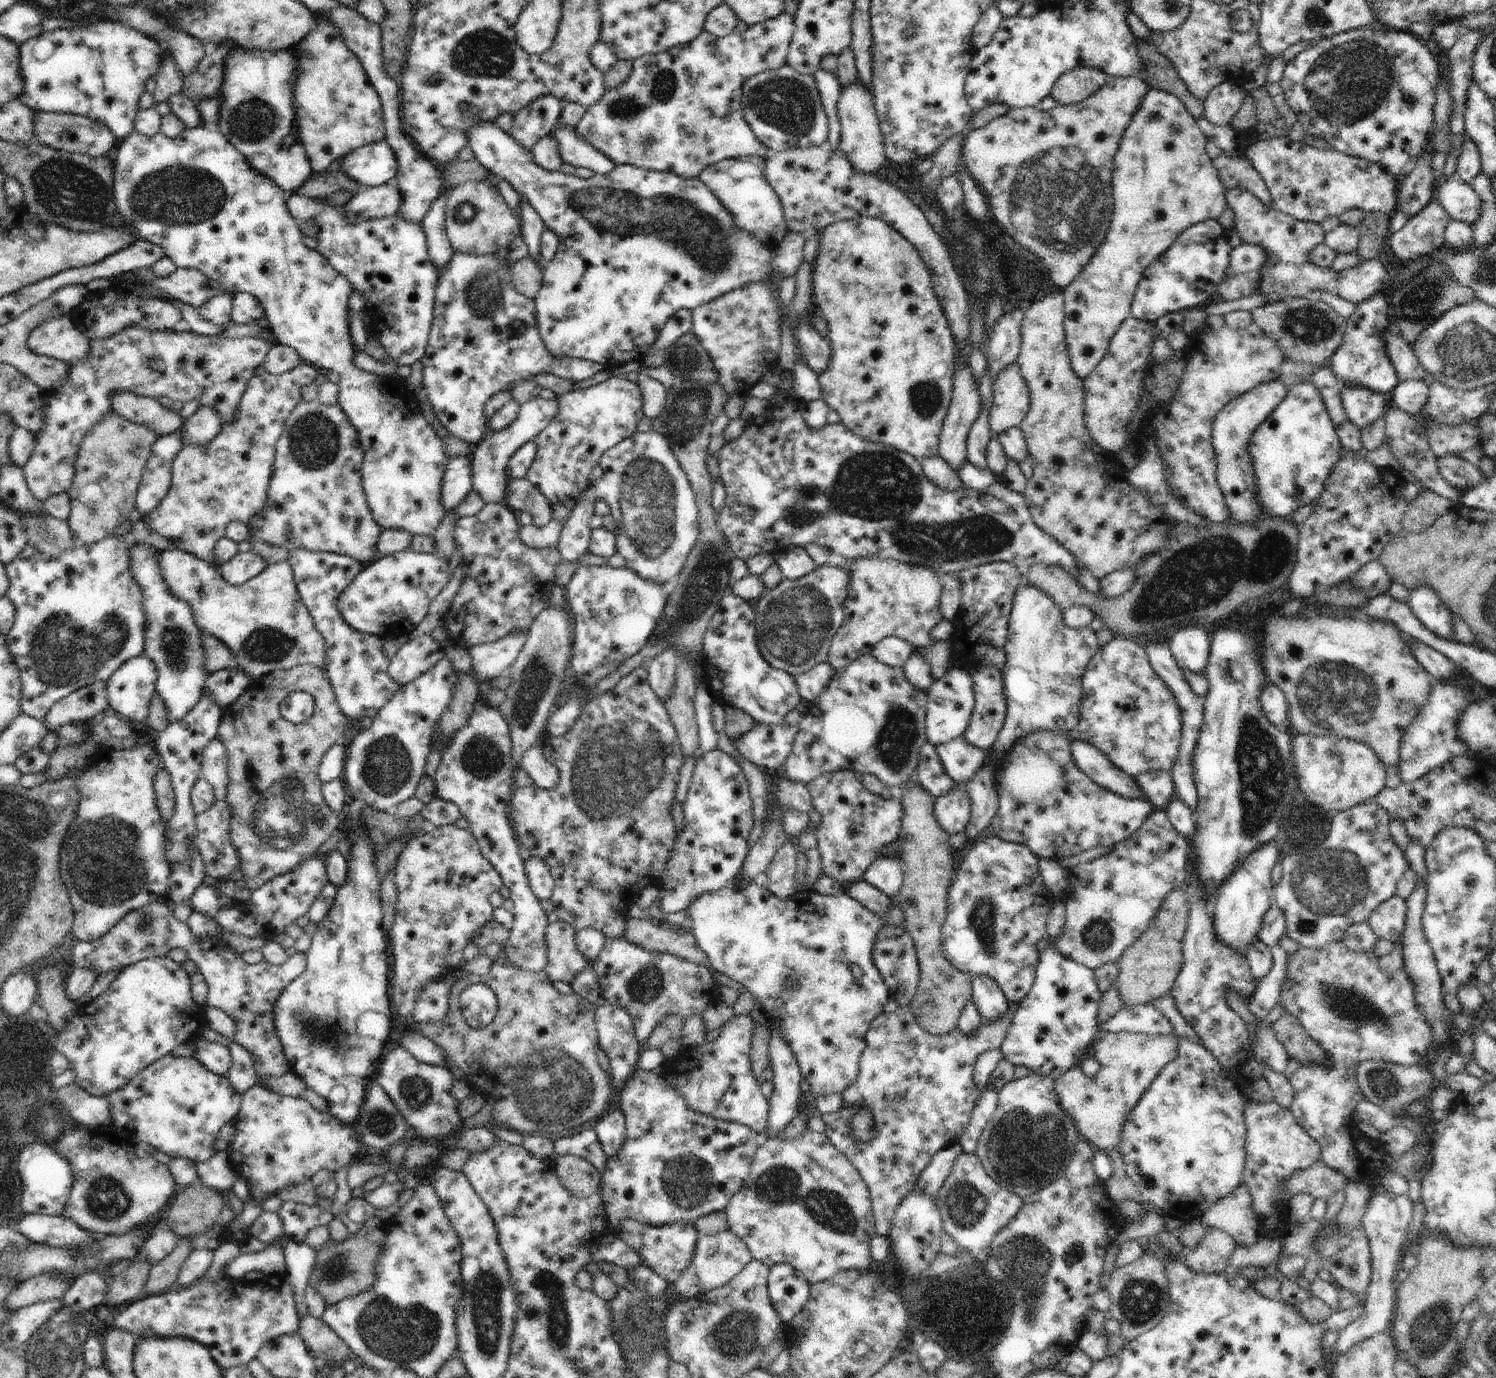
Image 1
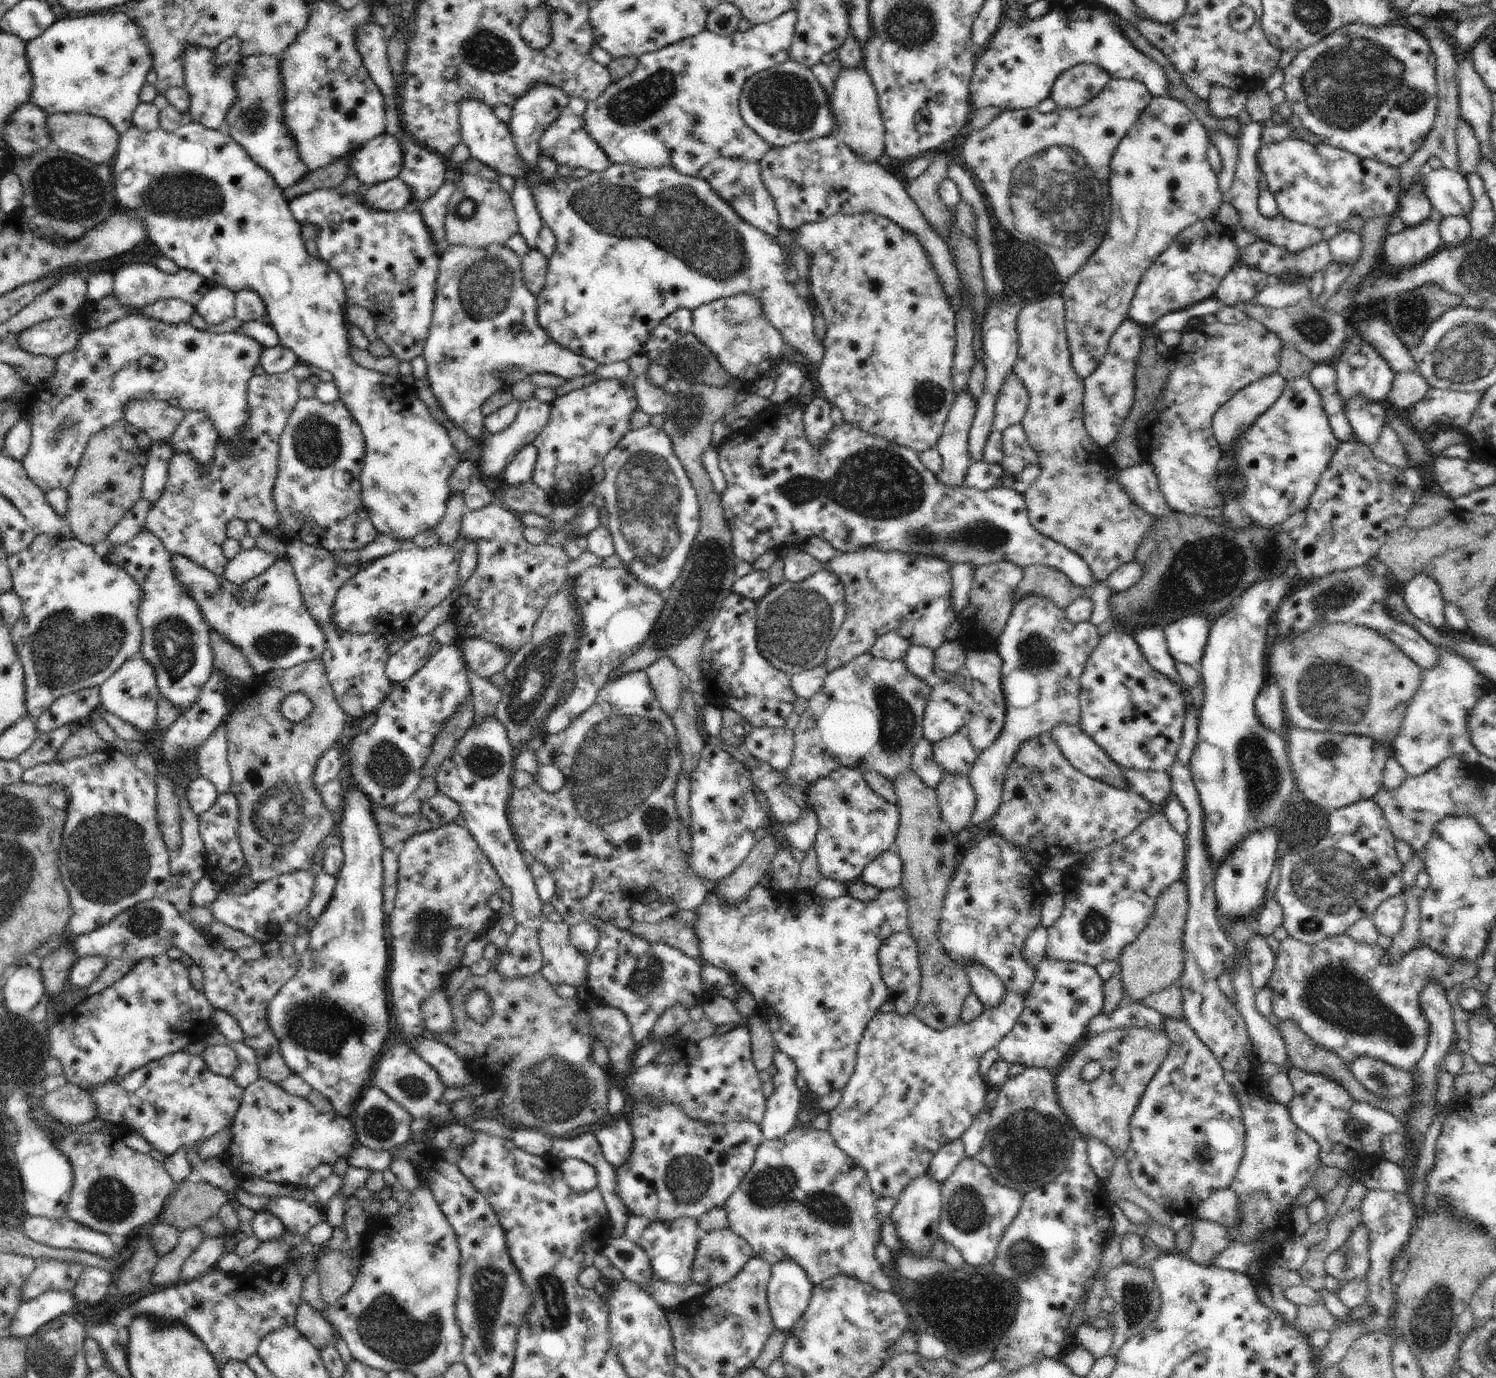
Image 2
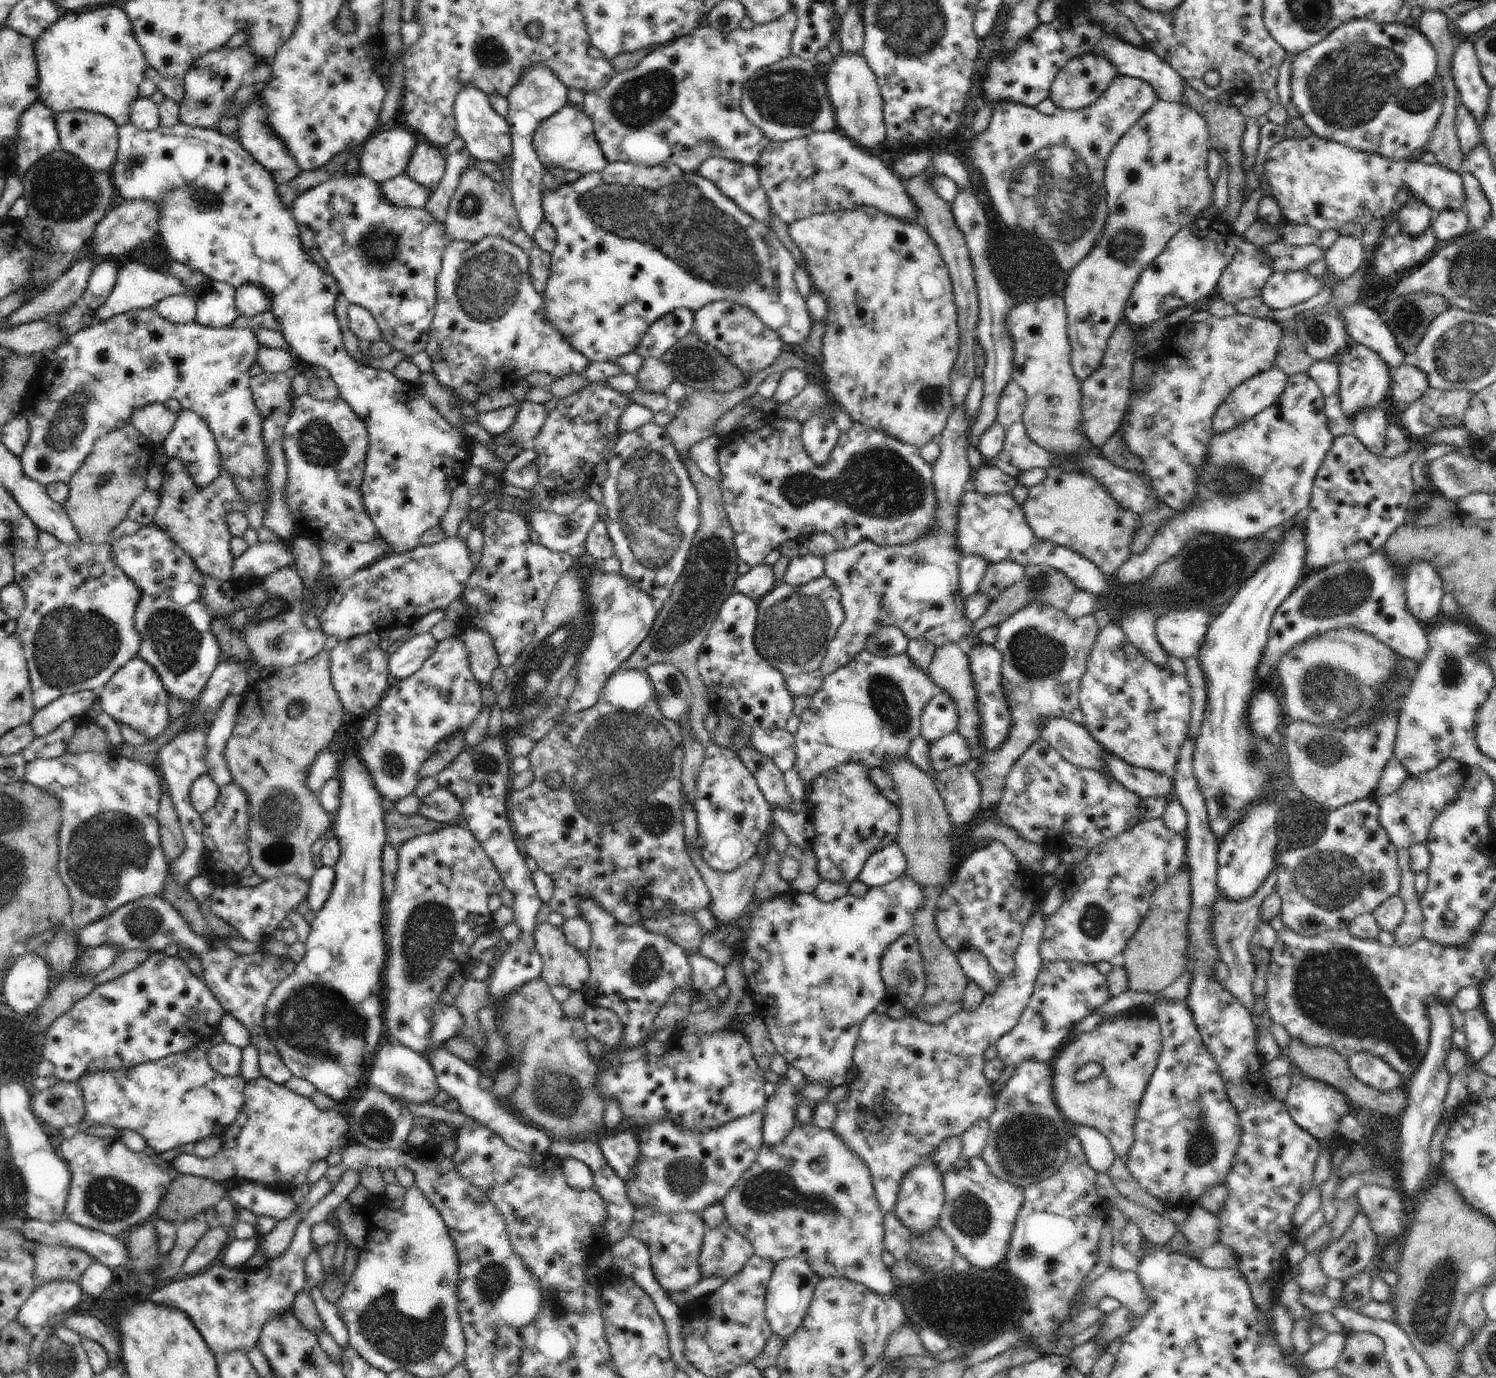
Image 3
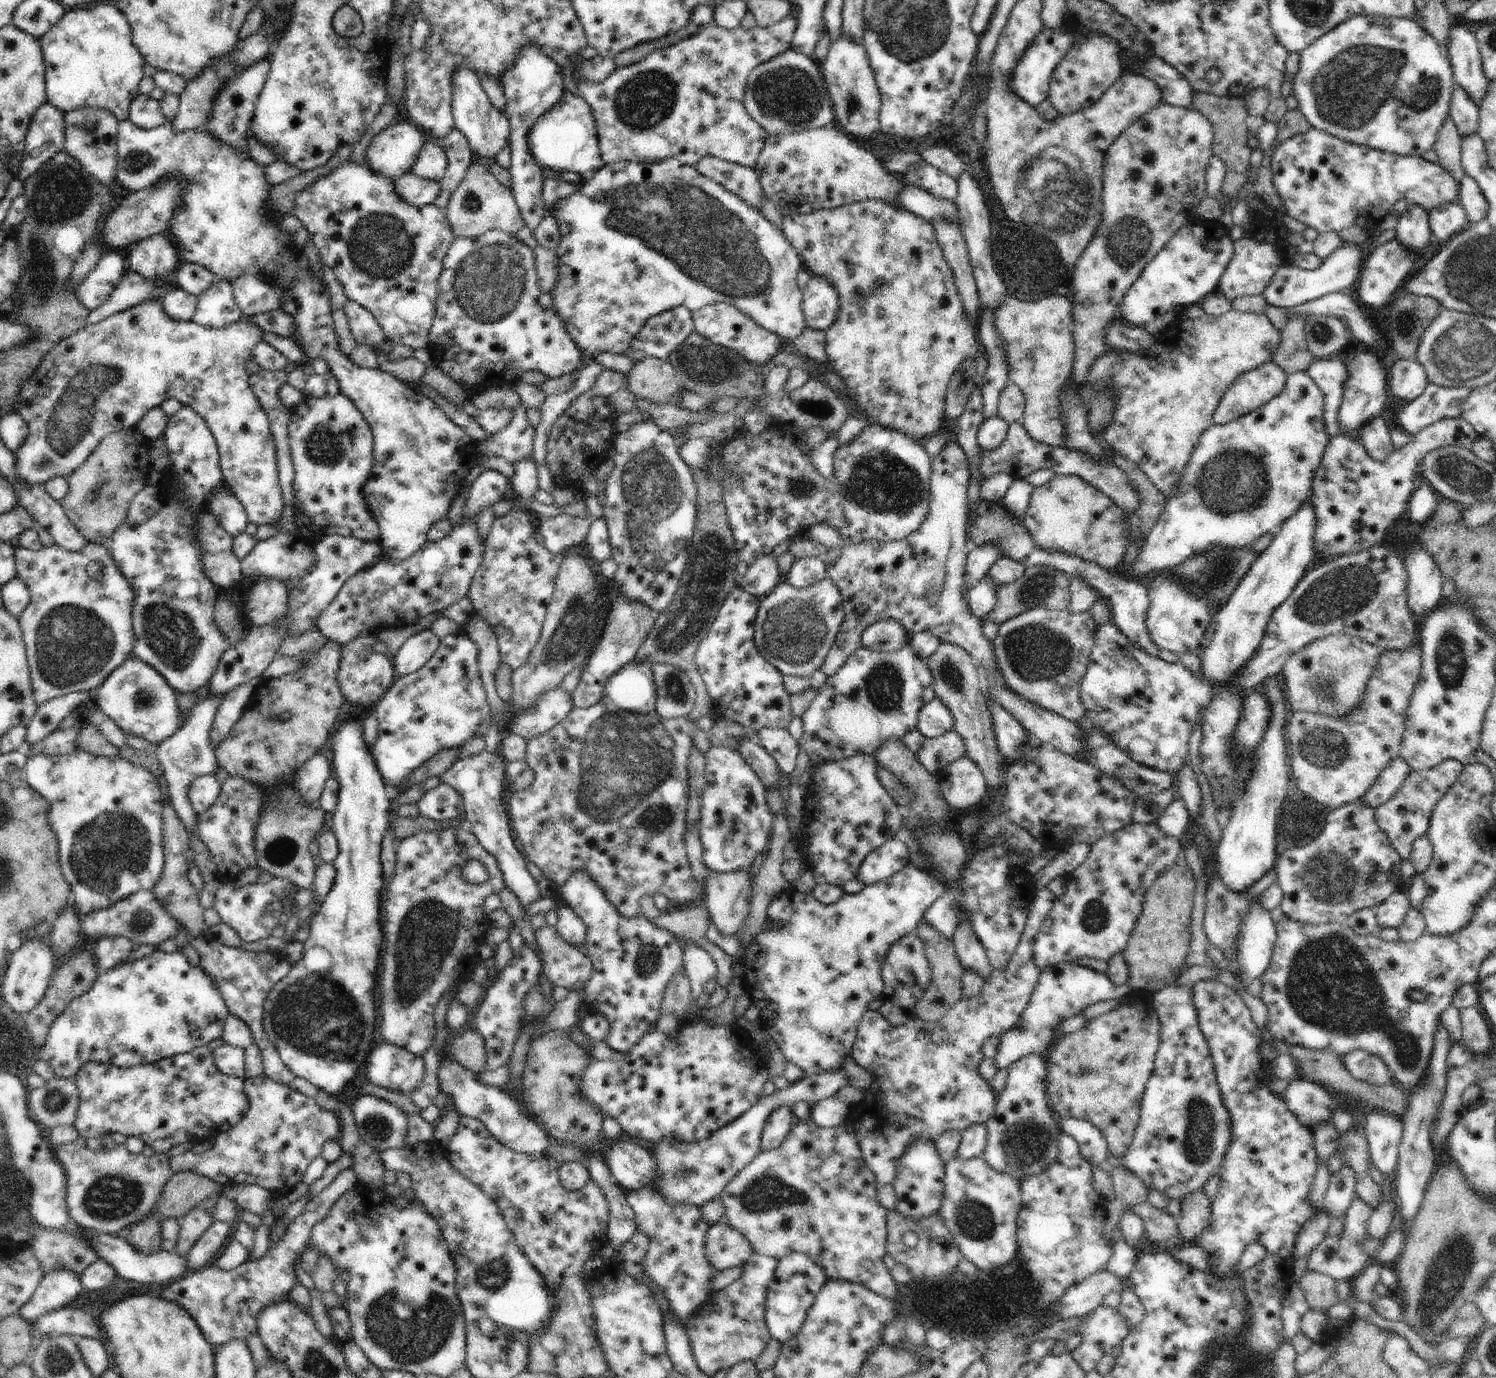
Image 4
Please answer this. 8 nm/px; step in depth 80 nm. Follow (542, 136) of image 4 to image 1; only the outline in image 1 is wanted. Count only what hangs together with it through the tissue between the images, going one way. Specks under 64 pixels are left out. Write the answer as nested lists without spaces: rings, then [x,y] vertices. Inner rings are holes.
[[[566,124],[555,126],[551,132],[552,138],[558,142],[563,163],[574,167],[585,167],[599,174],[608,174],[617,166],[608,156],[596,150],[592,144],[588,144],[588,140],[580,138],[576,134],[576,126],[566,126]]]

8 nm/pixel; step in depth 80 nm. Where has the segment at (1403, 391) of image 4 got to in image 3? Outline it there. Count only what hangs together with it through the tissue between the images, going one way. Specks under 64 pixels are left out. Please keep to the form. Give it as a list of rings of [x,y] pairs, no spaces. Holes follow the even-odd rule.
[[[1402,362],[1391,376],[1392,398],[1406,406],[1412,405],[1429,388],[1427,375],[1418,366]]]

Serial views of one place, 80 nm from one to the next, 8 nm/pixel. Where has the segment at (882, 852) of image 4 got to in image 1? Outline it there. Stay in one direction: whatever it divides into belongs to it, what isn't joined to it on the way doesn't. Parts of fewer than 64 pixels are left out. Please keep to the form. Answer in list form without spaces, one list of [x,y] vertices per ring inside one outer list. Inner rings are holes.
[[[880,856],[866,870],[863,875],[863,881],[872,884],[888,897],[894,897],[900,892],[903,886],[903,865],[901,859],[888,858],[888,856]]]

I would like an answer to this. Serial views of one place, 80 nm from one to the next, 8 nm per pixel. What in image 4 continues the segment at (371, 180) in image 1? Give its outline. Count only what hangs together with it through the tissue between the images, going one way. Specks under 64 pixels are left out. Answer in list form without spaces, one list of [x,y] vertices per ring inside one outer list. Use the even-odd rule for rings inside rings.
[[[395,121],[372,139],[365,158],[370,169],[394,180],[411,172],[420,149],[428,141],[428,136],[412,122]]]

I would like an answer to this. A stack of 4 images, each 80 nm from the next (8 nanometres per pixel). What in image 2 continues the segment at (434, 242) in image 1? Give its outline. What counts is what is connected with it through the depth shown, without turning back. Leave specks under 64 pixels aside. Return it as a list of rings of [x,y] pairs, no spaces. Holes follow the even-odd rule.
[[[444,180],[444,184],[432,198],[428,198],[421,209],[422,217],[428,230],[432,232],[432,240],[436,240],[436,252],[444,254],[448,250],[449,243],[445,236],[445,218],[447,216],[447,205],[456,188],[456,183]]]

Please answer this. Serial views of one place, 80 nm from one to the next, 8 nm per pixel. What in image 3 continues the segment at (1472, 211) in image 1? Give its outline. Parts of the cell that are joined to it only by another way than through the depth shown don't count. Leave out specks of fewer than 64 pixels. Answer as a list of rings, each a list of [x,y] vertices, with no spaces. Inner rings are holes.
[[[1312,134],[1308,138],[1292,138],[1292,139],[1283,139],[1279,144],[1276,144],[1269,152],[1266,154],[1264,174],[1268,179],[1270,188],[1272,188],[1272,194],[1274,199],[1280,208],[1281,214],[1285,221],[1293,222],[1296,224],[1309,225],[1320,232],[1328,230],[1339,230],[1344,224],[1350,222],[1358,222],[1358,224],[1366,227],[1370,222],[1384,218],[1389,214],[1390,208],[1393,206],[1394,199],[1397,197],[1397,194],[1402,192],[1402,189],[1409,191],[1410,196],[1422,200],[1430,210],[1434,209],[1437,211],[1442,210],[1461,210],[1464,209],[1464,204],[1466,204],[1466,196],[1464,196],[1464,182],[1459,173],[1452,172],[1440,164],[1424,164],[1420,160],[1389,160],[1380,154],[1374,154],[1374,152],[1356,152],[1354,148],[1348,148],[1344,144],[1339,144],[1338,142],[1333,142],[1332,140],[1324,140],[1316,134]]]

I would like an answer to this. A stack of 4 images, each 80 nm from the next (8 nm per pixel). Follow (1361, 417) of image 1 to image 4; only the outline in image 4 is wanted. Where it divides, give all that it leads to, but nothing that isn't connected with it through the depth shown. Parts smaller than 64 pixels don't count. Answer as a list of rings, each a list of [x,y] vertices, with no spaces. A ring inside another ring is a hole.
[[[1381,416],[1366,423],[1359,438],[1374,460],[1384,462],[1394,452],[1391,432]]]

